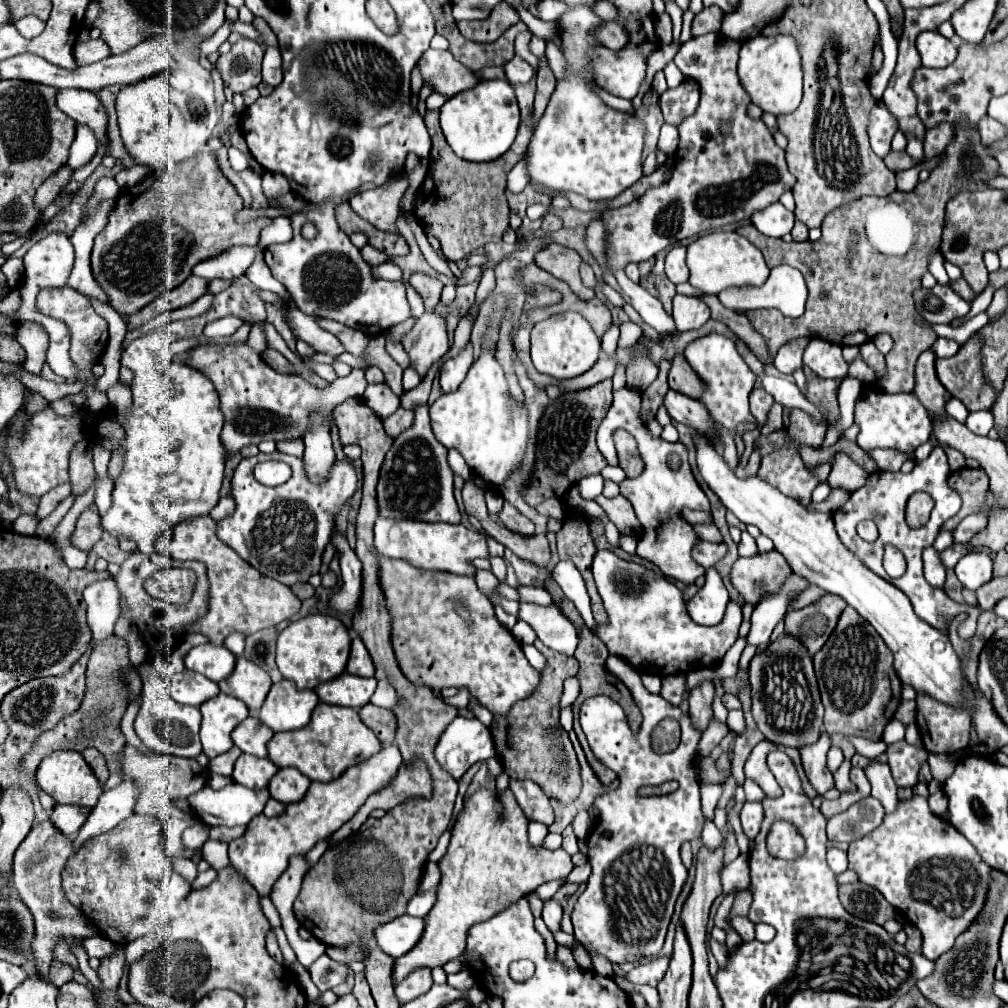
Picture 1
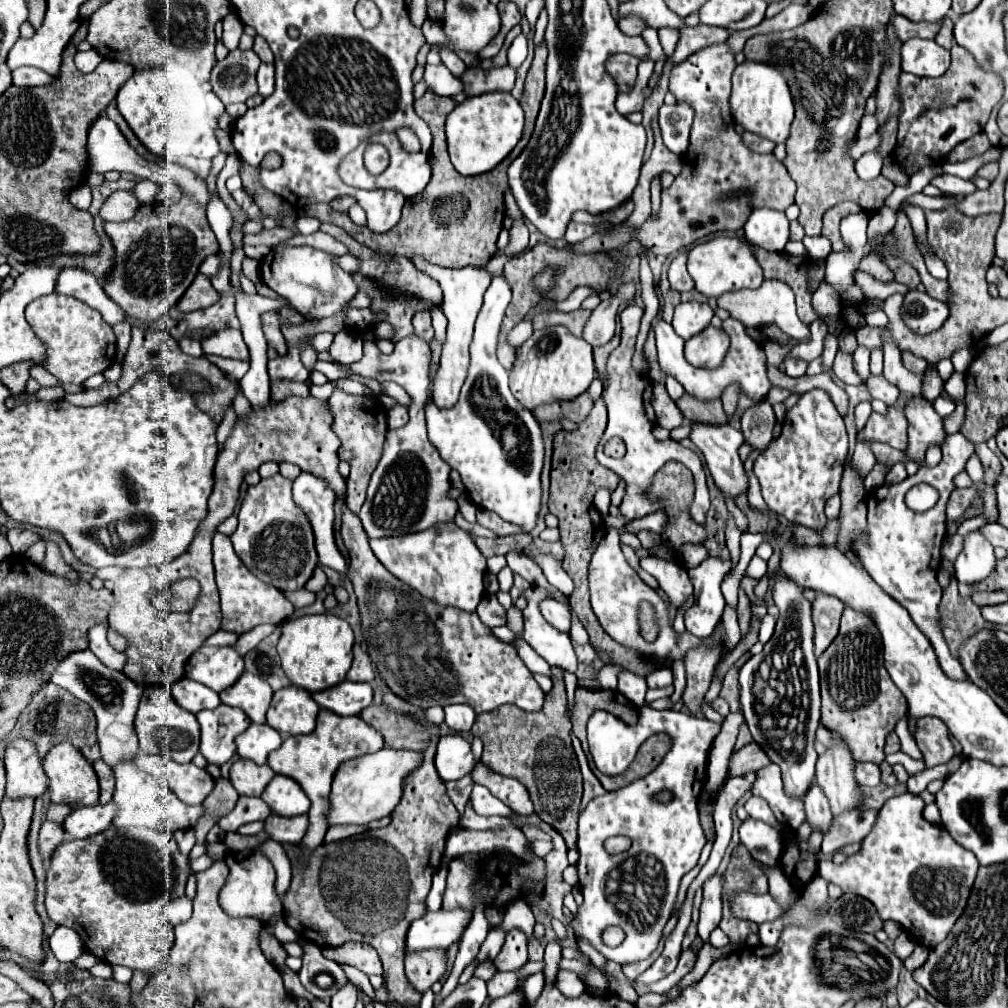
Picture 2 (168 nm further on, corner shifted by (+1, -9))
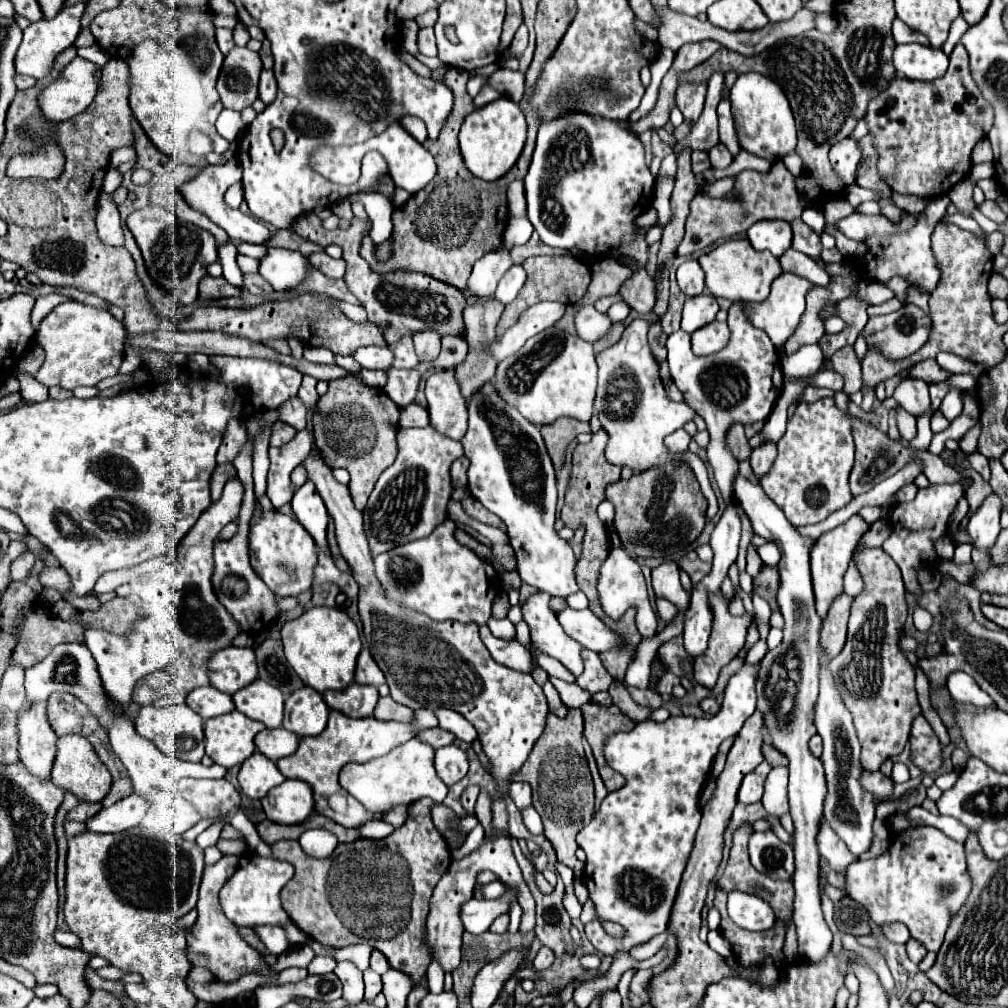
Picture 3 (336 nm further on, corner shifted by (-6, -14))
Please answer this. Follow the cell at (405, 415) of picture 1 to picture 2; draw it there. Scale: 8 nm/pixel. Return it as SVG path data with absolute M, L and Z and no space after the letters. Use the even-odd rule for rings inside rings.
M395 405L395 407L389 409L389 415L387 415L389 429L399 429L399 427L403 427L407 421L409 421L409 415L407 415L407 409L405 409L403 405Z

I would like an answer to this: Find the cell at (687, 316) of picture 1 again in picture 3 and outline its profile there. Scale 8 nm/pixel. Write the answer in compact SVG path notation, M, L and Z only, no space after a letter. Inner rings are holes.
M710 294L686 298L684 310L682 310L682 330L688 334L700 330L702 326L714 322L716 312L718 312L718 302Z

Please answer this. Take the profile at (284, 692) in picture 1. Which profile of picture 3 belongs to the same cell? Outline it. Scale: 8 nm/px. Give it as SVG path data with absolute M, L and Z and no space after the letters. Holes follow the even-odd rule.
M304 686L288 696L284 708L290 708L290 714L284 718L284 728L296 736L318 736L326 728L328 706L320 692Z

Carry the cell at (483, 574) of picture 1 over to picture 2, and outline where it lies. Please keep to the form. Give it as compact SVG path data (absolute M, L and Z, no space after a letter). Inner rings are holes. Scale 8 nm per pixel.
M489 595L485 597L479 607L477 607L477 615L481 617L481 621L487 625L487 627L497 627L497 625L505 625L507 619L505 619L505 609L501 607L501 603L497 601L497 597Z

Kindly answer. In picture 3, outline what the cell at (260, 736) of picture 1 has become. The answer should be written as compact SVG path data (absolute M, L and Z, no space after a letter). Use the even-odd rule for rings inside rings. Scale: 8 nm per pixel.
M266 728L254 738L254 744L260 754L264 754L272 762L276 762L284 756L294 754L294 750L298 748L298 736L290 734L284 728L274 728L274 730Z

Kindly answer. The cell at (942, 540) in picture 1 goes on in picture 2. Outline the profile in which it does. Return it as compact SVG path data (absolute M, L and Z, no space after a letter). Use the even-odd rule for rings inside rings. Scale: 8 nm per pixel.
M981 516L968 519L961 524L961 527L959 527L957 531L957 534L961 535L962 537L965 537L967 533L977 530L987 523L988 521Z

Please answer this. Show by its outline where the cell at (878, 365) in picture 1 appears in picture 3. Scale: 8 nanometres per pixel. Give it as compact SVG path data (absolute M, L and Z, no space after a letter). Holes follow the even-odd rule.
M896 406L896 424L906 442L916 436L916 418L906 410L902 410L902 406Z

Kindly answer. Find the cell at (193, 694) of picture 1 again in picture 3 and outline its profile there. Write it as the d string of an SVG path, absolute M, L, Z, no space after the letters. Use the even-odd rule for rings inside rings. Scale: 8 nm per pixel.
M202 686L202 688L194 688L188 698L186 704L200 714L204 720L232 712L234 710L234 702L228 694L216 690L214 686Z

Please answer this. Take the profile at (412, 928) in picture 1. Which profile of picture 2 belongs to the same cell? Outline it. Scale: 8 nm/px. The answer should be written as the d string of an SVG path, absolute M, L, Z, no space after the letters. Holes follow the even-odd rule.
M439 909L431 911L425 917L411 923L411 929L407 933L407 951L419 951L419 949L447 949L451 943L457 943L465 929L469 927L473 915L467 909Z

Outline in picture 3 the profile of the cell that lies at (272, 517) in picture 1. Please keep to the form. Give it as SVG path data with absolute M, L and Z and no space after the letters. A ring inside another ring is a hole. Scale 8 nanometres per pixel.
M276 508L262 510L258 522L250 526L248 542L252 568L276 596L298 596L312 586L314 566L318 564L318 550L314 538L308 534L306 528L302 528L298 520L288 514L282 514Z

